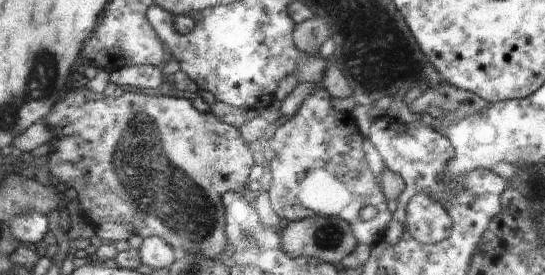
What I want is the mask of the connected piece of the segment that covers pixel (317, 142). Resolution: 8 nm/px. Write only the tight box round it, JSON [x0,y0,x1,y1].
[264,86,391,246]

